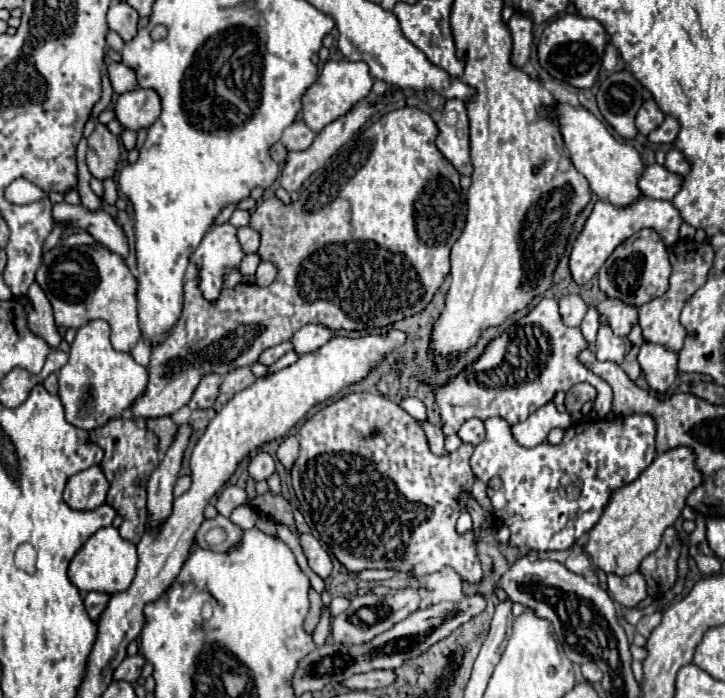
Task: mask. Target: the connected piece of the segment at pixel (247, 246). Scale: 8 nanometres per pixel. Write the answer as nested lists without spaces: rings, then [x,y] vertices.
[[[244,226],[238,230],[238,240],[244,252],[256,252],[260,246],[260,232],[254,230],[252,226]]]

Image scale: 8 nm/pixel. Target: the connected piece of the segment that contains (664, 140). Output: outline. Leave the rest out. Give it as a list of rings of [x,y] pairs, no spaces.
[[[666,116],[666,120],[662,122],[662,126],[656,128],[654,132],[650,132],[648,140],[650,140],[652,144],[656,144],[656,146],[660,146],[660,144],[672,144],[672,142],[676,140],[678,132],[680,132],[678,120],[674,120],[672,116]]]

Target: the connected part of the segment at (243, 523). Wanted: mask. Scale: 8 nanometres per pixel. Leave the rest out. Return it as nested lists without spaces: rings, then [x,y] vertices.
[[[238,506],[238,508],[232,512],[230,520],[232,520],[236,526],[240,526],[242,530],[246,530],[246,528],[254,528],[254,524],[256,524],[256,514],[254,514],[254,510],[252,510],[250,506]]]

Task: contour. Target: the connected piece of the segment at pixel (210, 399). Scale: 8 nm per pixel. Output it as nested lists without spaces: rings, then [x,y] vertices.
[[[208,374],[202,378],[202,382],[198,384],[198,388],[194,390],[194,396],[190,400],[190,408],[192,410],[208,410],[214,406],[216,398],[218,398],[218,388],[222,384],[222,378],[218,374]]]

